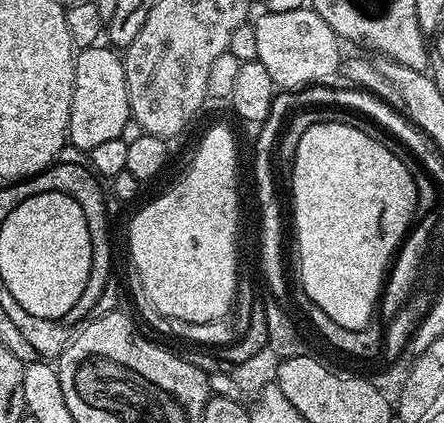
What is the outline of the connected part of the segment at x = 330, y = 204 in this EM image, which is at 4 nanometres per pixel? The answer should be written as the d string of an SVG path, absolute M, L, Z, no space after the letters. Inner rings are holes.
M318 123L298 139L296 154L292 160L292 217L296 220L296 249L300 252L300 285L309 297L312 305L317 305L333 320L334 325L368 325L374 321L372 312L377 312L378 302L382 297L382 286L390 269L394 254L400 249L416 212L416 188L410 171L397 156L392 155L383 140L370 139L365 131L350 127L346 123Z

